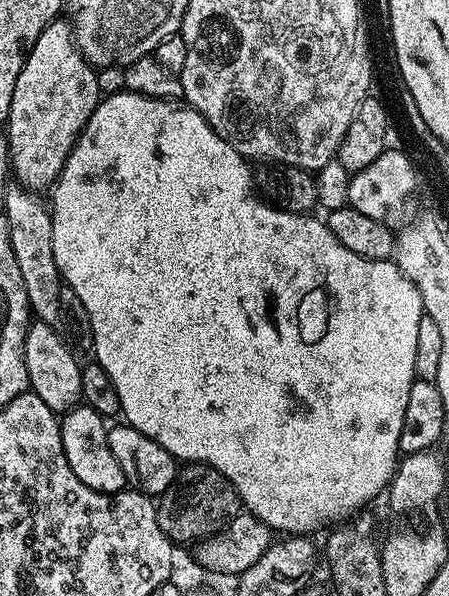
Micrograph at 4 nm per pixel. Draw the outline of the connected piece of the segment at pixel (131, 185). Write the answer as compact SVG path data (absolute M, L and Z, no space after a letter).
M129 92L105 95L92 112L88 124L82 129L82 134L76 140L72 152L66 157L60 176L54 181L49 191L49 194L51 193L50 198L48 197L48 209L52 220L52 256L56 256L56 268L60 272L63 283L76 292L80 303L84 304L87 310L90 321L89 337L92 339L92 345L94 344L93 357L102 366L111 384L115 386L116 396L119 397L120 414L125 425L144 432L148 440L156 440L156 444L160 444L160 448L168 451L179 463L204 462L216 468L216 472L220 472L236 488L239 503L249 513L255 514L261 522L267 523L271 531L283 530L283 535L286 536L310 536L315 533L313 530L325 531L335 524L351 519L348 517L357 510L364 509L381 490L383 493L394 478L394 471L397 470L400 461L398 444L400 428L404 426L404 411L408 408L408 392L416 381L414 377L416 335L420 329L420 320L424 316L422 297L416 284L412 284L412 280L408 280L408 276L404 276L393 261L368 260L364 256L356 256L356 252L348 252L348 248L344 248L344 244L340 244L340 240L332 236L332 232L321 217L309 218L308 215L302 214L303 212L291 212L277 205L274 207L261 202L254 195L253 188L248 183L242 182L242 166L244 166L244 159L240 156L240 152L236 152L236 148L232 148L228 140L218 135L204 120L204 116L200 116L200 112L196 112L192 107L179 104L174 100L149 98Z

